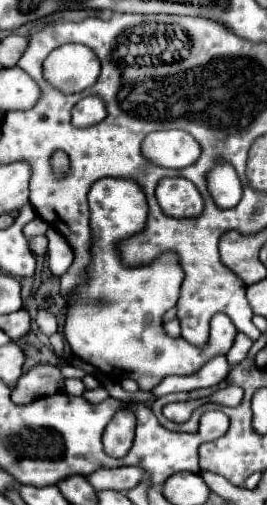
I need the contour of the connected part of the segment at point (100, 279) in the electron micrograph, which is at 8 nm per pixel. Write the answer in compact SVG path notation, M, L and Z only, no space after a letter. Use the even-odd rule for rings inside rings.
M102 178L90 194L92 224L92 264L88 268L88 284L80 286L72 296L64 326L66 342L72 354L96 366L106 374L124 374L140 384L140 390L152 390L168 374L194 374L202 364L218 354L226 354L238 330L226 314L210 320L209 340L205 346L192 346L186 340L170 338L162 328L162 316L178 300L184 278L176 252L162 252L144 266L128 266L120 260L118 244L140 234L148 222L148 202L136 180Z

